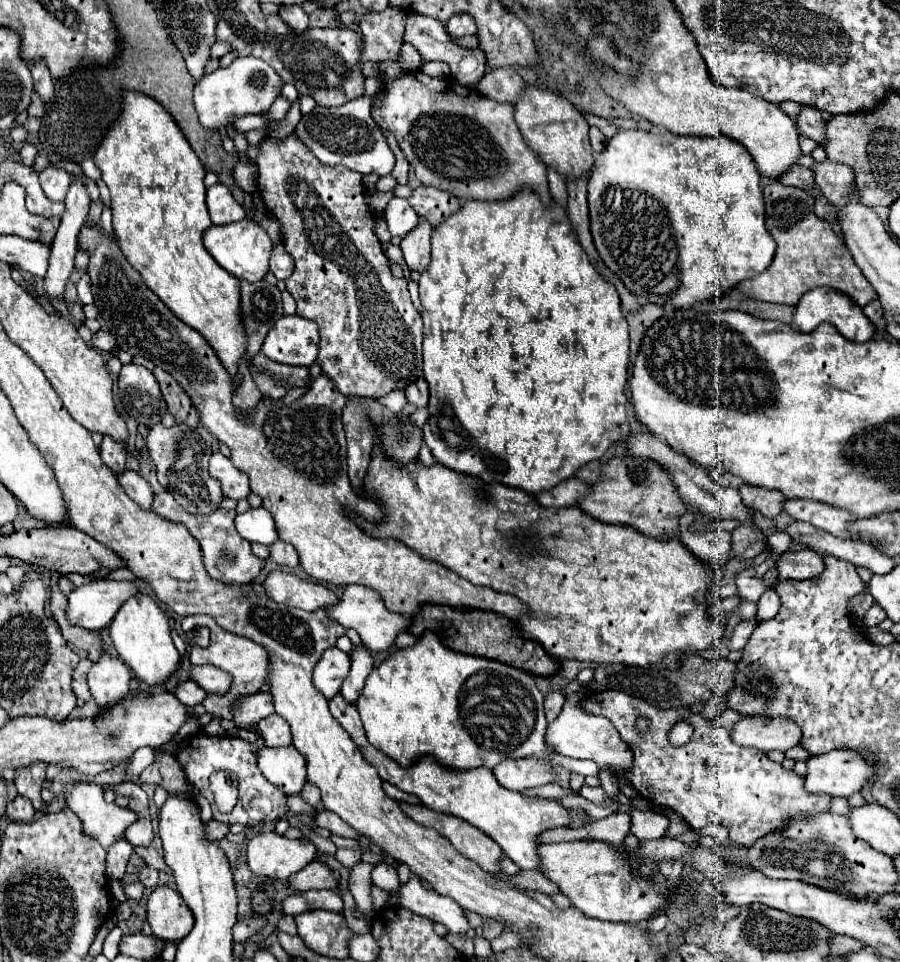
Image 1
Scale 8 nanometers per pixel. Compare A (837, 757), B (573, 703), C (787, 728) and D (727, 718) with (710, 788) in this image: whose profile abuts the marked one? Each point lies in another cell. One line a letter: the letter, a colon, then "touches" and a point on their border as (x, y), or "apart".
A: touches (813, 792)
B: touches (614, 727)
C: touches (745, 747)
D: touches (720, 726)

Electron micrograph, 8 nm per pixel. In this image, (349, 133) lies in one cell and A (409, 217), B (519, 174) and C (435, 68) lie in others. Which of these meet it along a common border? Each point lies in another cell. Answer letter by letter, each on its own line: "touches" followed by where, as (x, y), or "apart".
A: apart
B: touches (375, 121)
C: apart

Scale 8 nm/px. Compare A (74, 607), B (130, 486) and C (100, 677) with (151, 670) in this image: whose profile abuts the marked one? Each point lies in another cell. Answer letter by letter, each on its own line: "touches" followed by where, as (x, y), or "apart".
A: touches (119, 607)
B: apart
C: touches (125, 664)

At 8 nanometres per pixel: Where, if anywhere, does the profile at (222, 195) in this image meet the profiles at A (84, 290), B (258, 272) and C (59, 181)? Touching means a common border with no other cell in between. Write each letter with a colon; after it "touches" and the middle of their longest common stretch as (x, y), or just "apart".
A: apart
B: touches (228, 223)
C: apart

